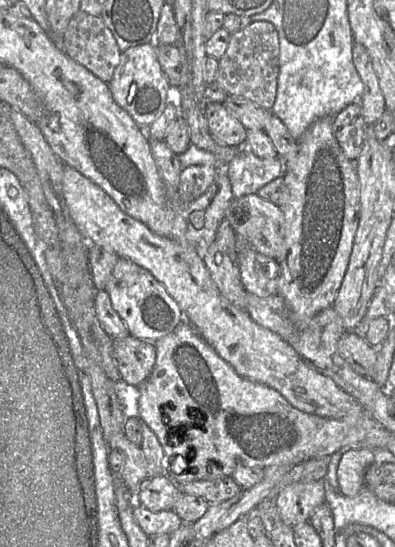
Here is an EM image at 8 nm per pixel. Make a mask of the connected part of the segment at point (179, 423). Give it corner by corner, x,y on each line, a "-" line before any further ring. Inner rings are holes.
187,321
153,343
156,363
149,378
137,389
133,412
157,437
165,456
164,474
178,486
197,480
232,476
239,466
262,469
271,465
293,466
312,458
330,457
345,446
349,432
345,422
303,412
277,390
242,377
-
188,425
192,428
185,430
-
176,431
184,433
185,437
177,437

